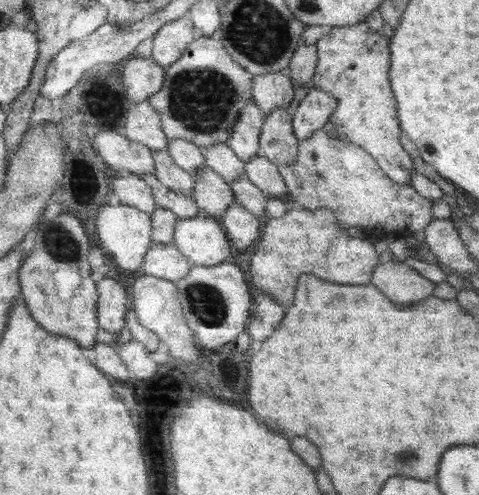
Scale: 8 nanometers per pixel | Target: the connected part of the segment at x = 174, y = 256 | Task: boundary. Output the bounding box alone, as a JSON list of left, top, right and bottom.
[142,243,191,283]

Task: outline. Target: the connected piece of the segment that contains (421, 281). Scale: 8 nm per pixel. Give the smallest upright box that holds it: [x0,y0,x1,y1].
[372,262,435,304]

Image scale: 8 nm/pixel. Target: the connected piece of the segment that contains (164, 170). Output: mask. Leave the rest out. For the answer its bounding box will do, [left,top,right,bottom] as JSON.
[153,150,195,197]

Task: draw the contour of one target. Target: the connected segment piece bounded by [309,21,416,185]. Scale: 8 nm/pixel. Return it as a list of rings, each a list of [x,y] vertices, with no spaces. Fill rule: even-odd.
[[[366,21],[352,26],[331,27],[317,42],[317,66],[309,85],[328,92],[337,102],[336,111],[329,121],[334,128],[346,137],[346,141],[366,150],[379,164],[379,167],[395,183],[409,184],[412,174],[416,173],[410,155],[404,150],[399,138],[401,126],[396,118],[396,100],[390,88],[389,71],[391,64],[391,50],[389,40],[382,32],[374,32]]]

